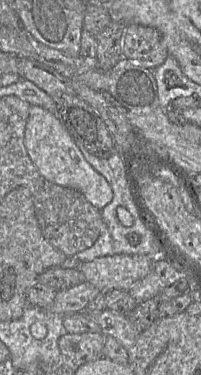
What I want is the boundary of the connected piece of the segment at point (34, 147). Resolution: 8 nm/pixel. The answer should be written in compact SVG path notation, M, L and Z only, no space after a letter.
M41 106L30 107L25 147L40 174L51 183L82 193L99 210L112 201L113 191L109 182L86 161L61 119Z

